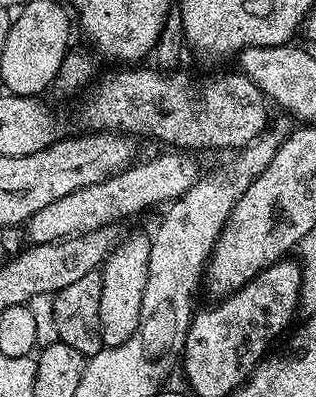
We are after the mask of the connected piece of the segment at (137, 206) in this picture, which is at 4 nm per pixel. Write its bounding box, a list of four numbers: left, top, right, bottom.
[25,149,201,243]

